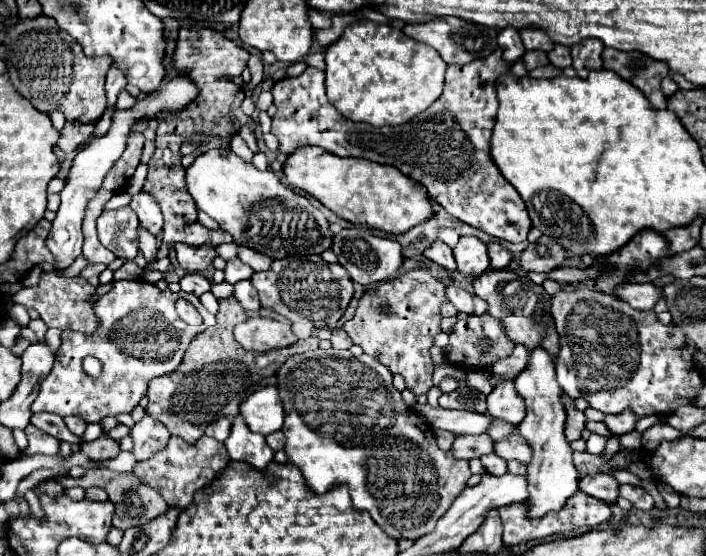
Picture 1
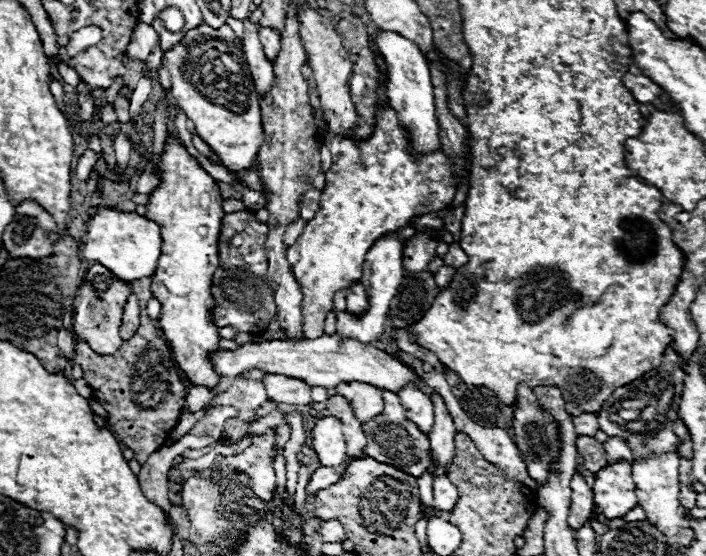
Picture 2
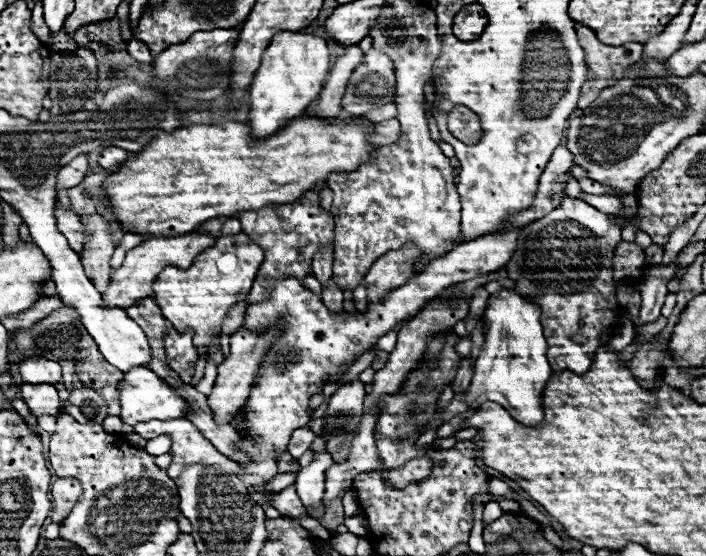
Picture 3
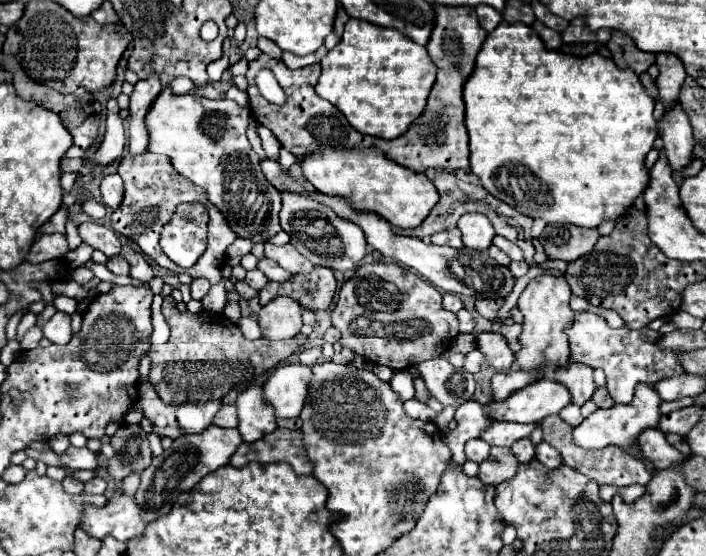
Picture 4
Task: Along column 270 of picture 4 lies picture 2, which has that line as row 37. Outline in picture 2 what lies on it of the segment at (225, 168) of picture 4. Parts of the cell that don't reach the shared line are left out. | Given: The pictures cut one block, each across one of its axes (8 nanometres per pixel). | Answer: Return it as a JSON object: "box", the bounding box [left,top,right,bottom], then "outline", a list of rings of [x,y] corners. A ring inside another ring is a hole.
{"box":[164,24,264,172],"outline":[[[202,24],[190,30],[178,46],[164,54],[164,64],[172,76],[170,94],[176,98],[182,112],[194,122],[198,136],[228,170],[240,172],[250,168],[264,142],[264,130],[258,92],[242,52],[242,40],[236,38],[230,26],[214,30],[208,24]],[[220,104],[244,104],[244,108],[242,114],[236,114]]]}

